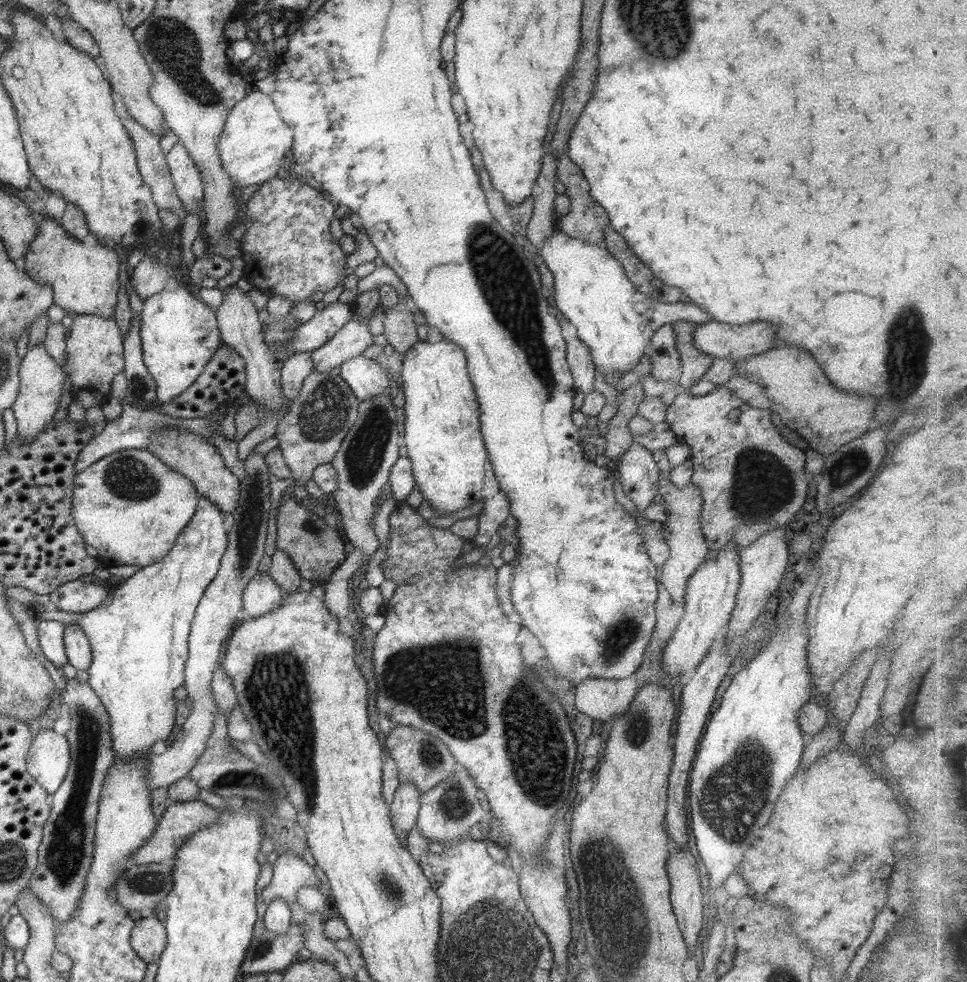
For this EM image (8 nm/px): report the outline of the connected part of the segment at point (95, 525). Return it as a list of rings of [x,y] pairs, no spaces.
[[[146,449],[119,450],[101,458],[74,478],[71,513],[84,542],[99,552],[96,559],[104,566],[150,566],[172,550],[178,535],[192,520],[200,500],[194,484],[183,474],[166,466]]]

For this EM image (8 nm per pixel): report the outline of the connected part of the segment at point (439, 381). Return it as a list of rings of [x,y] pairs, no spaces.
[[[448,339],[439,342],[419,340],[402,358],[402,386],[406,412],[405,441],[412,474],[424,500],[436,510],[436,516],[449,516],[481,500],[484,484],[484,464],[487,450],[481,433],[481,412],[475,388],[466,370],[466,356],[460,346]]]

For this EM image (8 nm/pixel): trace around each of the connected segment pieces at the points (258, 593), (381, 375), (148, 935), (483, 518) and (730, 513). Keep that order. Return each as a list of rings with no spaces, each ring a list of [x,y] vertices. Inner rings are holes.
[[[258,573],[244,591],[243,614],[245,618],[259,618],[260,615],[282,605],[285,592],[268,573]]]
[[[358,355],[340,365],[340,376],[359,401],[389,393],[390,382],[382,360]]]
[[[146,913],[136,921],[132,929],[130,944],[146,964],[160,960],[162,951],[166,949],[166,943],[168,942],[165,924],[155,913]]]
[[[502,490],[492,498],[484,499],[482,512],[478,515],[477,535],[473,538],[476,545],[481,548],[487,547],[508,516],[510,516],[510,499]]]
[[[717,385],[712,391],[708,392],[706,395],[694,396],[690,392],[681,392],[673,400],[673,402],[668,406],[668,415],[666,416],[665,422],[670,425],[670,430],[676,434],[678,441],[685,442],[690,446],[692,451],[691,461],[693,466],[693,475],[691,477],[694,485],[698,486],[700,491],[700,496],[704,499],[704,504],[702,504],[702,510],[700,512],[700,529],[706,537],[706,545],[708,545],[709,550],[720,550],[724,549],[726,545],[736,545],[738,548],[746,548],[750,546],[752,542],[756,541],[758,537],[762,536],[768,531],[779,530],[780,528],[786,528],[790,520],[794,520],[794,514],[802,508],[804,500],[806,500],[806,492],[808,492],[808,482],[810,477],[804,472],[804,466],[806,463],[806,454],[804,450],[798,449],[792,442],[787,442],[780,432],[776,430],[772,422],[772,416],[770,409],[762,409],[750,406],[745,403],[738,395],[734,394],[732,389],[728,389],[726,385]],[[734,408],[740,409],[740,414],[738,416],[738,421],[735,422],[728,418],[728,413]]]

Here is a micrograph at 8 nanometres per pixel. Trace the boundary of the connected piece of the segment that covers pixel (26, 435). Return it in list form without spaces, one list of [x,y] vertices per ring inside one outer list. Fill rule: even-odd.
[[[43,343],[28,346],[26,355],[21,359],[19,370],[20,392],[12,410],[18,423],[18,436],[23,439],[34,439],[43,429],[54,420],[54,414],[58,410],[58,402],[61,401],[64,392],[65,374],[62,367],[48,354]]]

